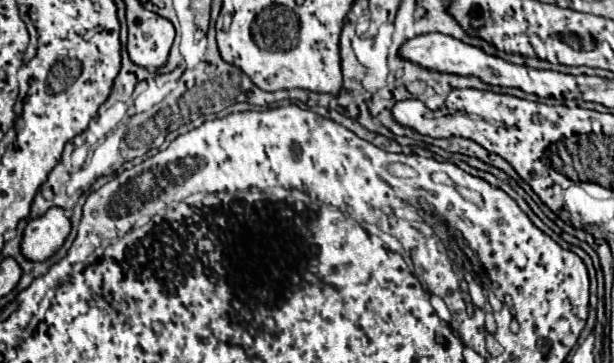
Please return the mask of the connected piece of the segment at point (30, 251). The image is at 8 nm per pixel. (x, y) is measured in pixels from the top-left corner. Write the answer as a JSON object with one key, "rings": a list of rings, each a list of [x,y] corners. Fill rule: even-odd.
{"rings":[[[50,207],[42,217],[28,221],[22,239],[22,253],[32,261],[44,261],[62,247],[70,229],[72,225],[64,209]]]}

